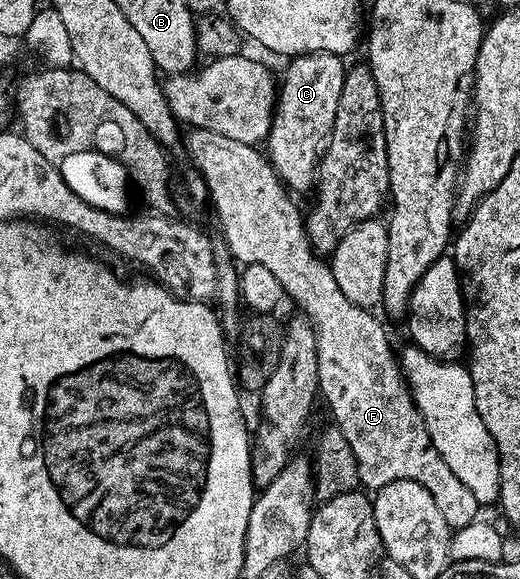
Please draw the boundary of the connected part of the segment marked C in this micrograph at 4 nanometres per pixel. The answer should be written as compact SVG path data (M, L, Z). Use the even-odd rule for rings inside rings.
M302 53L288 62L285 78L280 78L279 92L275 98L273 122L267 138L267 158L274 172L294 194L305 193L314 188L317 180L317 164L321 162L321 154L327 151L329 140L333 134L335 115L341 98L341 88L345 82L347 65L336 53Z

